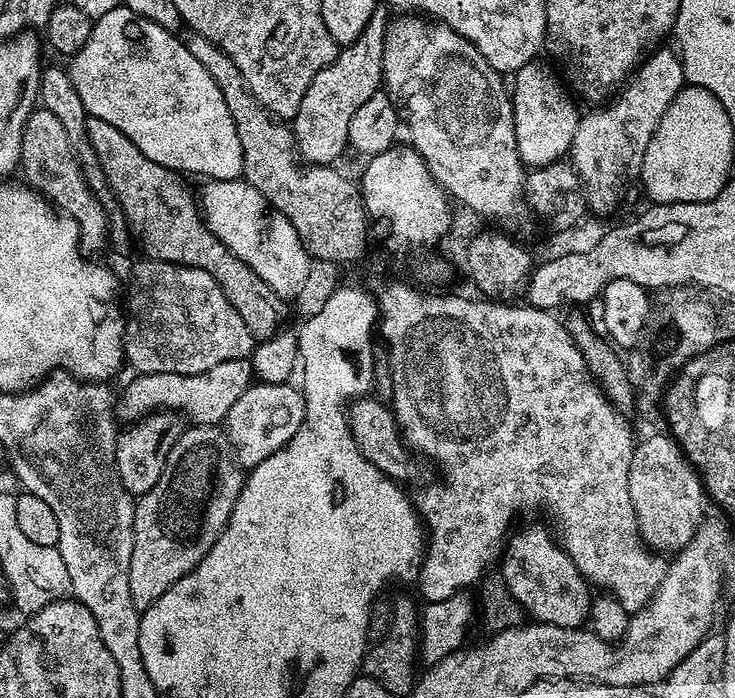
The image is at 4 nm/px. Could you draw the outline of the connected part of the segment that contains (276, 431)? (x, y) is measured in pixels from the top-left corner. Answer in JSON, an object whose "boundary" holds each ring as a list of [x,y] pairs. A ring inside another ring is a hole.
{"boundary":[[[253,383],[230,406],[230,414],[226,421],[226,435],[229,444],[232,445],[232,454],[236,458],[241,469],[250,470],[258,466],[270,454],[282,450],[294,434],[298,434],[298,428],[304,421],[304,394],[299,387],[292,388],[287,384],[261,384]]]}

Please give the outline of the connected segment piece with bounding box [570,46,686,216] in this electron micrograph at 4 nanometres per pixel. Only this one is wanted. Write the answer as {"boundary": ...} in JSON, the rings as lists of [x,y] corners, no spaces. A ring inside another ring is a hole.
{"boundary":[[[661,46],[628,77],[627,84],[611,103],[581,115],[574,130],[570,163],[584,185],[584,202],[591,215],[593,212],[596,216],[608,216],[619,206],[628,183],[640,175],[646,146],[650,146],[650,138],[658,122],[662,122],[662,114],[666,114],[670,102],[674,102],[685,84],[684,65],[679,55],[668,46]]]}

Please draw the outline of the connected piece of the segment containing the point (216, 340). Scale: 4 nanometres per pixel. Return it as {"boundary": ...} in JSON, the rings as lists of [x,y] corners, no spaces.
{"boundary":[[[140,258],[128,276],[124,358],[140,374],[202,374],[218,362],[248,360],[254,338],[206,270]]]}

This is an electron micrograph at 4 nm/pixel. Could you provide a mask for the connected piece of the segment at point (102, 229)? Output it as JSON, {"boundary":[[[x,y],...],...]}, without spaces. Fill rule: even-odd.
{"boundary":[[[43,106],[32,109],[22,130],[22,154],[19,171],[29,188],[36,189],[53,208],[68,216],[80,227],[80,235],[85,241],[96,244],[100,235],[106,232],[106,213],[100,199],[90,190],[84,180],[80,163],[72,153],[70,138],[66,138],[66,126],[58,122],[58,117],[50,114]]]}

